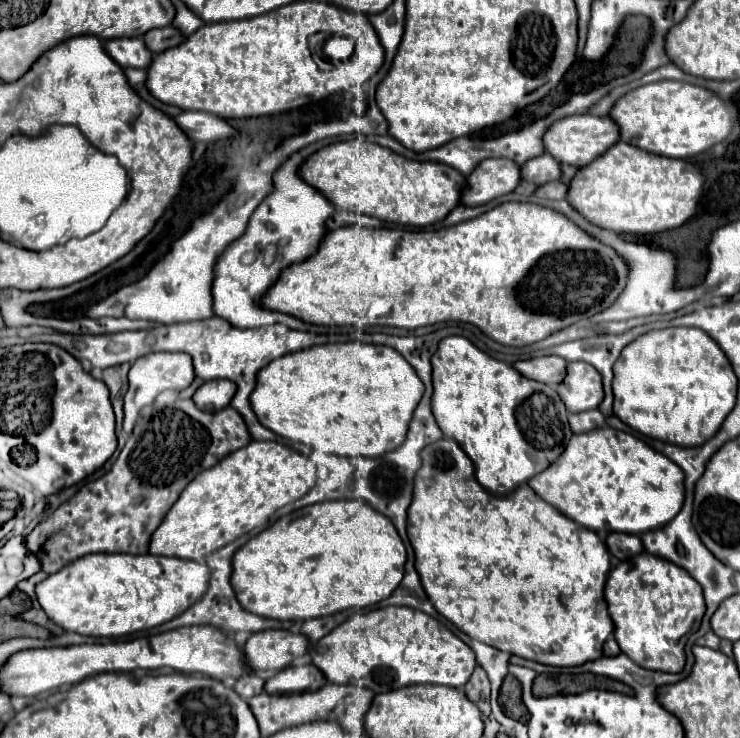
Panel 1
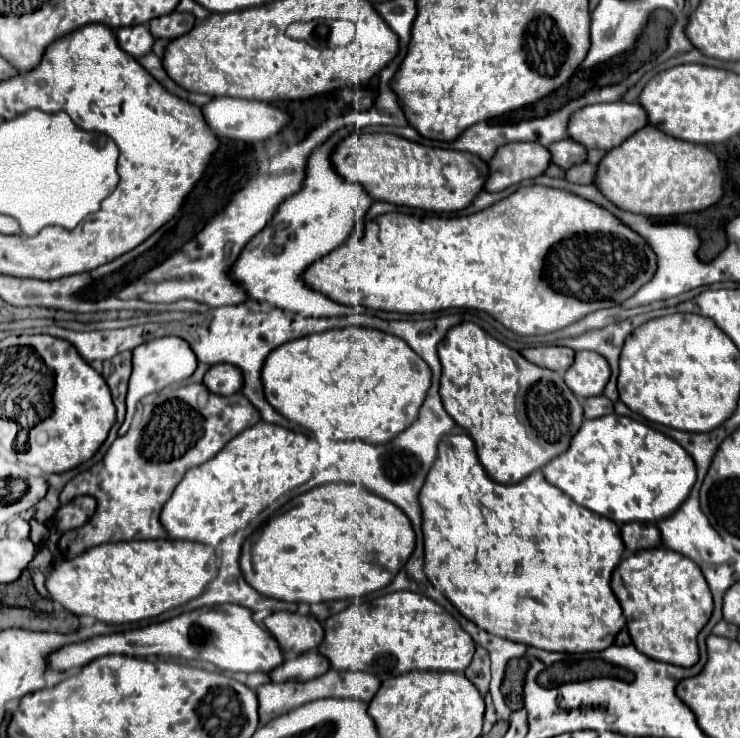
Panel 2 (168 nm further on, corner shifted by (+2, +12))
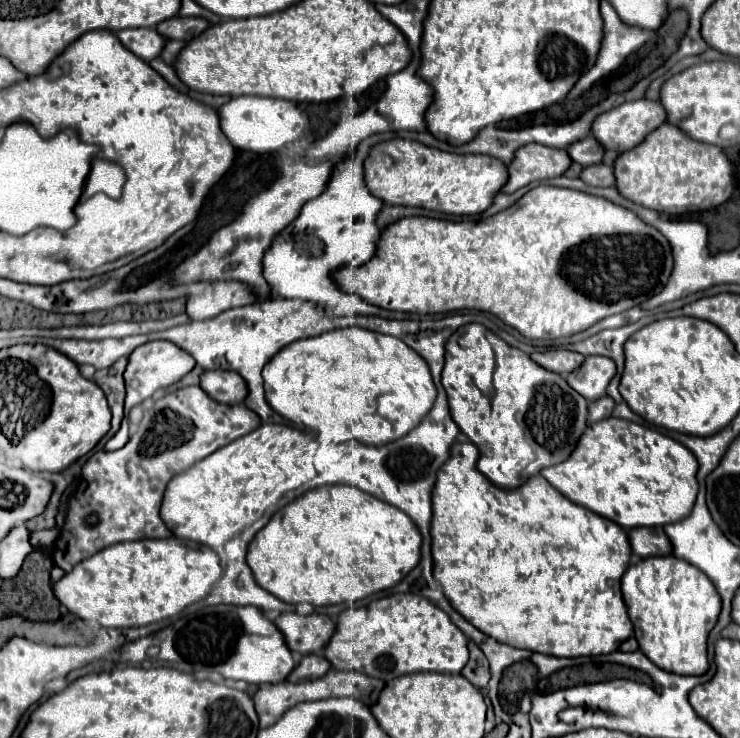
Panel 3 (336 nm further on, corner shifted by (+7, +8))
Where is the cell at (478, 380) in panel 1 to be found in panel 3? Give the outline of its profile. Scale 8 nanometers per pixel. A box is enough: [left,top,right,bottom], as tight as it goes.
[442,324,586,488]

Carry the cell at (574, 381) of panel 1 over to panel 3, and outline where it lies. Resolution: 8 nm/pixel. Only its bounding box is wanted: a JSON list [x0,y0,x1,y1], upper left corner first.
[566,356,616,400]

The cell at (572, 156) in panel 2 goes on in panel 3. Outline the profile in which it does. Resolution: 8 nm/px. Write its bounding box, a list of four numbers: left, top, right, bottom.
[566,138,604,166]

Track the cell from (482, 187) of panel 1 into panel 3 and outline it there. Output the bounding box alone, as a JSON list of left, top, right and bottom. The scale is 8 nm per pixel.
[500,144,572,194]

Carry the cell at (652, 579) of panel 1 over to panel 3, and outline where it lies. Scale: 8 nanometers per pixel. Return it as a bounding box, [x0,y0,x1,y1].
[620,556,720,674]

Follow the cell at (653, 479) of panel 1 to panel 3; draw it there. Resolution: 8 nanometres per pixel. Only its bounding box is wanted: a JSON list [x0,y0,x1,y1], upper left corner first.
[540,418,698,528]

